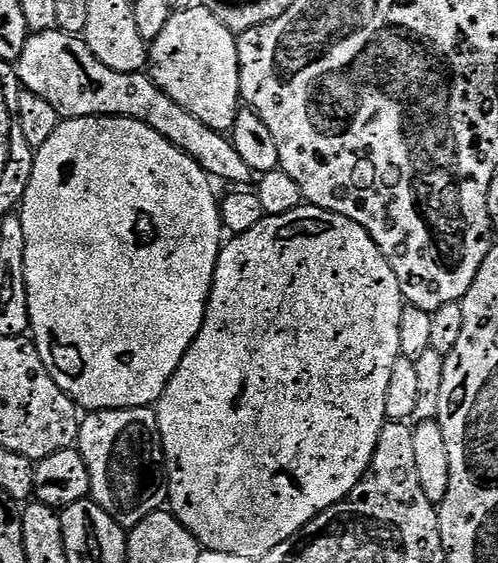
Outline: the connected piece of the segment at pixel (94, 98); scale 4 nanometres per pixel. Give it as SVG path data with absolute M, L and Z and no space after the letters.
M58 28L31 34L17 61L17 73L22 89L41 96L41 100L49 100L49 104L57 108L60 119L100 116L136 118L181 148L181 152L197 160L197 164L201 164L203 171L212 179L236 182L236 187L243 188L253 178L249 164L241 160L237 148L224 131L201 124L197 116L185 112L181 104L171 99L146 73L118 74L113 72L113 68L105 68L105 64L93 56L82 37L66 34Z

